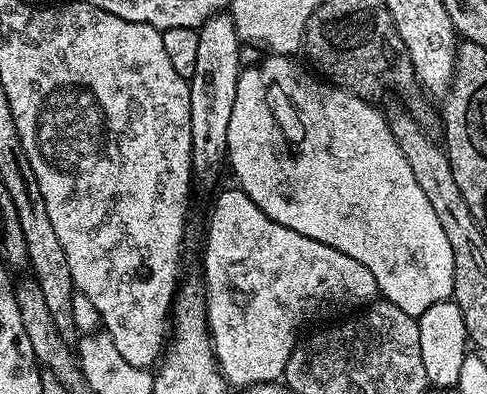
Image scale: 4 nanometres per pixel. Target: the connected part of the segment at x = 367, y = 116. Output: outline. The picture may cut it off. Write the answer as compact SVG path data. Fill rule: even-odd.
M270 54L259 60L255 66L247 65L236 84L236 104L232 104L232 121L228 124L228 170L234 173L237 189L242 190L264 212L264 216L272 216L276 224L284 224L284 228L292 228L292 232L300 232L300 236L308 236L312 240L320 240L320 244L328 244L328 248L336 248L336 252L344 252L344 256L352 256L352 260L360 260L378 285L378 293L387 302L426 302L426 310L434 304L434 274L438 278L446 278L446 266L454 266L454 253L452 244L442 246L442 242L448 242L448 236L436 212L429 202L428 196L420 184L416 184L416 176L412 167L400 152L400 144L396 136L392 136L390 124L385 113L374 107L373 101L361 98L355 94L349 94L346 90L340 90L333 84L323 80L317 73L311 72L305 65L294 62L293 57L285 54Z

